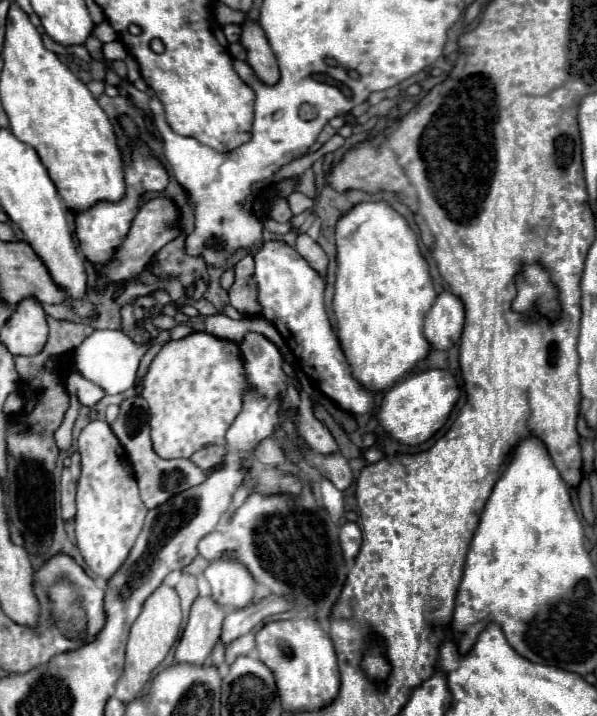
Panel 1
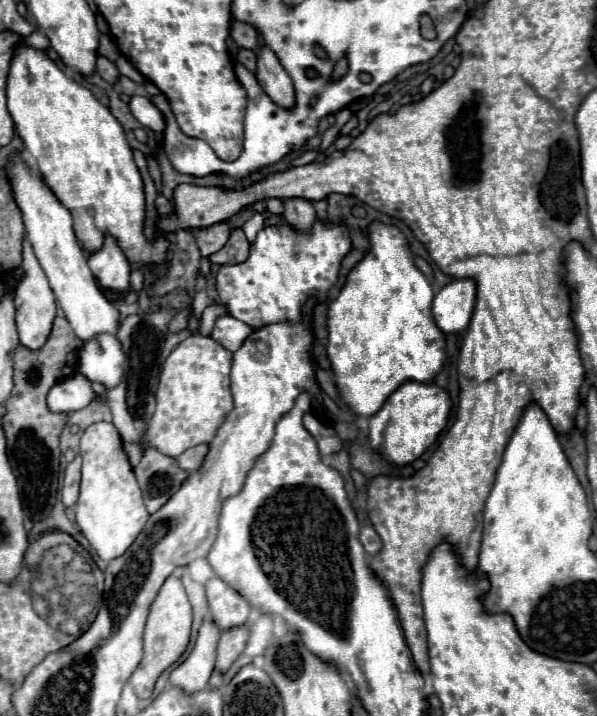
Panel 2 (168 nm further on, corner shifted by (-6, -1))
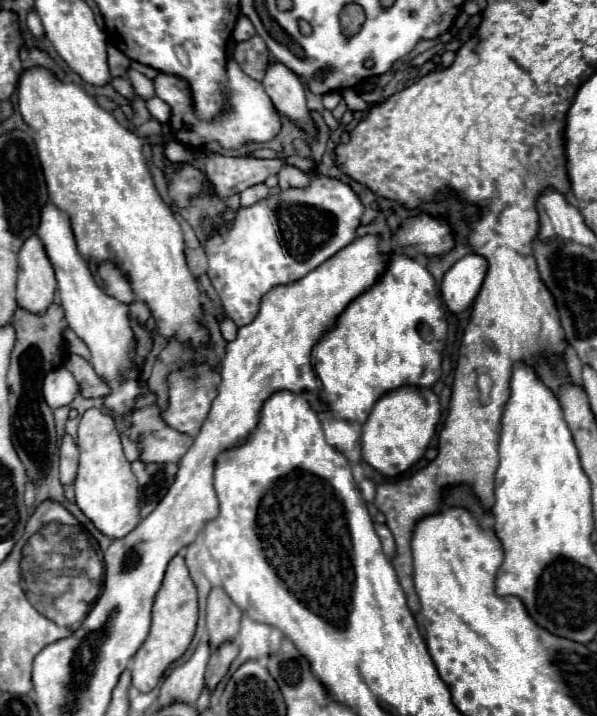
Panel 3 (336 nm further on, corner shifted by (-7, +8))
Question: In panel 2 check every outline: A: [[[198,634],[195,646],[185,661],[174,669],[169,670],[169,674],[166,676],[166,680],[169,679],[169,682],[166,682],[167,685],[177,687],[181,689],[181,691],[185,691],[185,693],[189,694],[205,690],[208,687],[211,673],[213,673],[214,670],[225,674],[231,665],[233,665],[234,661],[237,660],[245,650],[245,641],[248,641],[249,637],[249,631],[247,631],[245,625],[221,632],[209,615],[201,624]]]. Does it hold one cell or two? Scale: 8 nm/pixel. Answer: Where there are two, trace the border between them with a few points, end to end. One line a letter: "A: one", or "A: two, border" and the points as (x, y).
A: two, border (222, 632), (216, 645), (214, 669)

